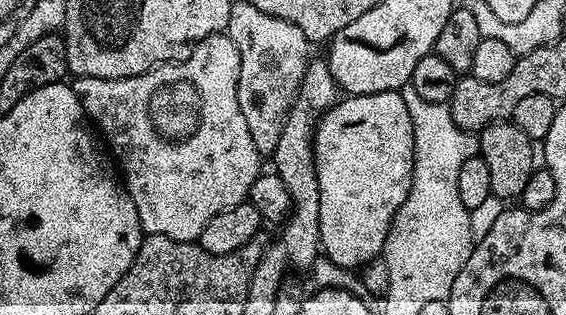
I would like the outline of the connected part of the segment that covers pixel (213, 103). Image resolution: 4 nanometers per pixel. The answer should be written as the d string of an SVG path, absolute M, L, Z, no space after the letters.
M226 33L211 35L203 39L198 46L190 53L190 57L180 60L178 63L160 63L152 67L146 73L138 77L122 77L121 79L107 79L106 77L76 77L71 80L72 91L78 97L82 105L84 115L93 124L100 126L99 134L104 134L103 142L108 142L107 150L116 154L115 162L120 162L119 170L122 172L122 182L128 188L128 196L134 201L134 209L138 209L140 218L140 230L144 235L161 235L170 237L179 243L191 243L199 240L202 229L218 213L223 213L226 209L234 209L234 205L245 202L250 193L250 185L262 174L262 156L258 149L254 149L254 140L250 138L250 129L246 125L246 117L242 117L242 108L238 106L238 69L240 68L240 58L238 48L234 46L234 41Z

